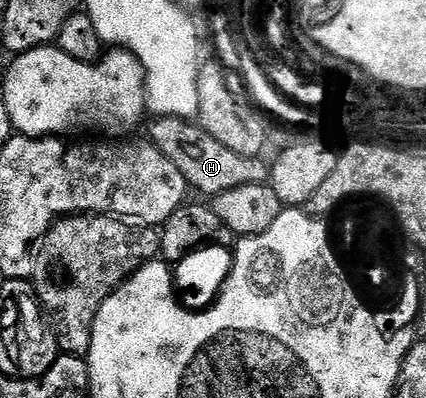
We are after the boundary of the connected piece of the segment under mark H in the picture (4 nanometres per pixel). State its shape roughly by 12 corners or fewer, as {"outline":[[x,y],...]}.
{"outline":[[151,119],[148,139],[206,198],[264,184],[270,164],[197,123]]}

